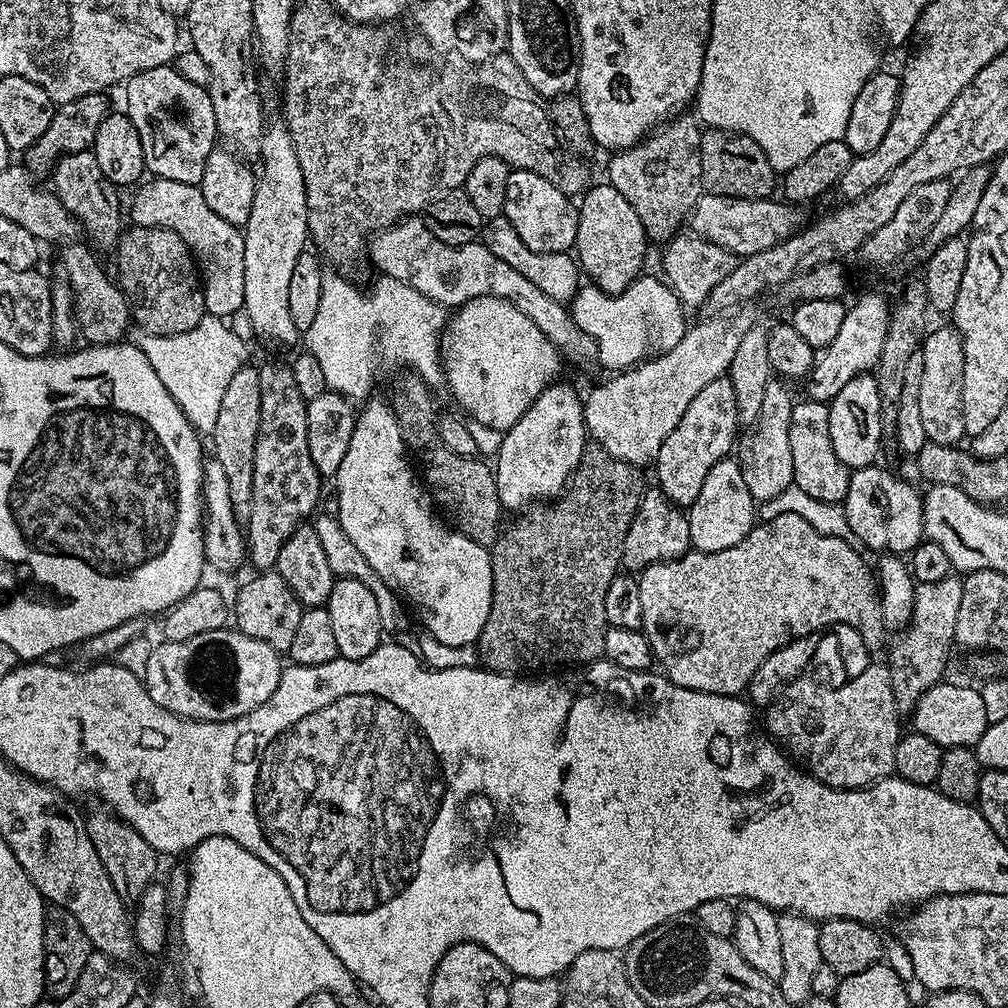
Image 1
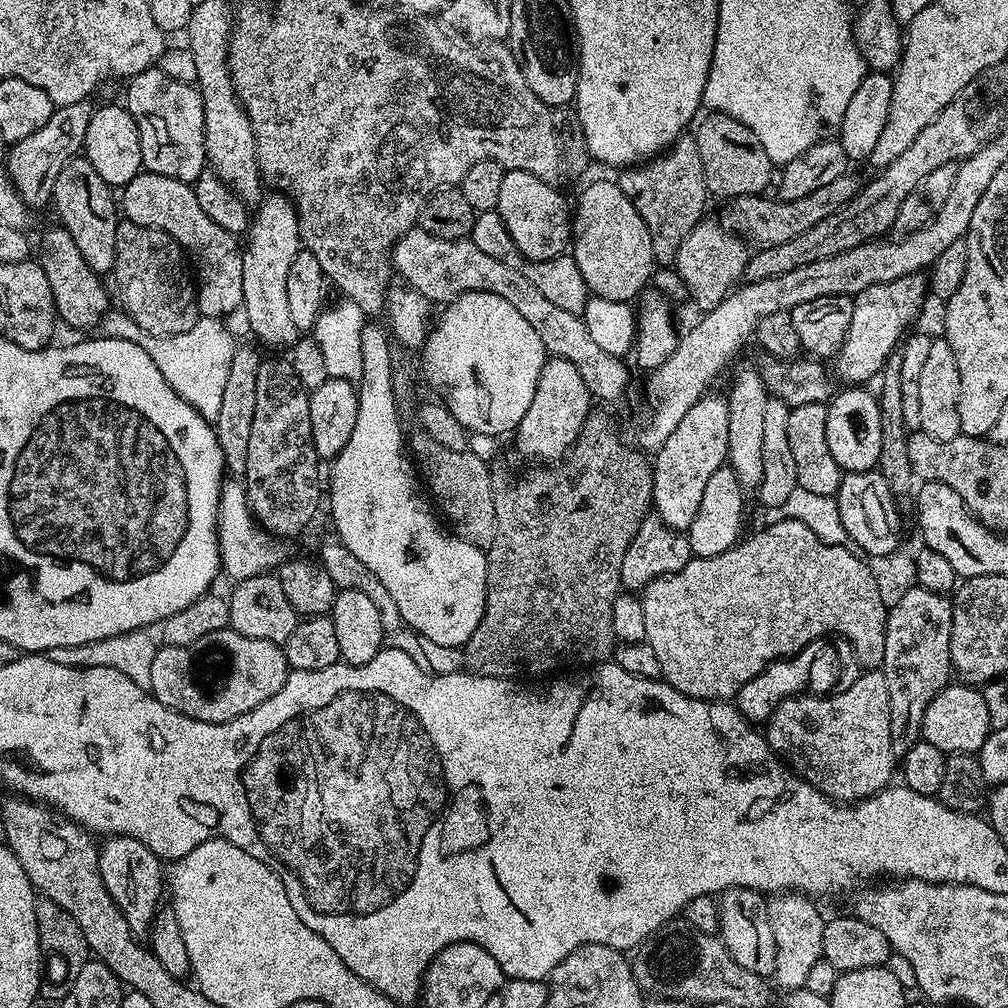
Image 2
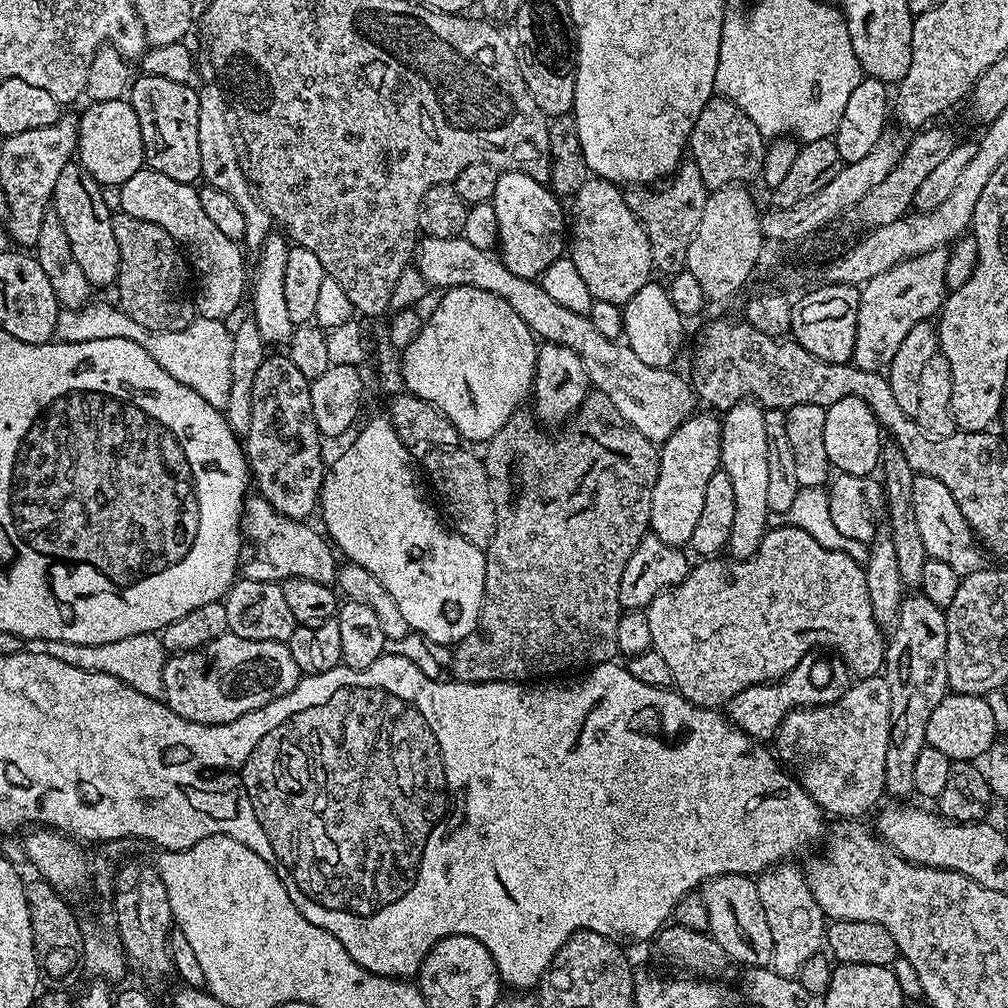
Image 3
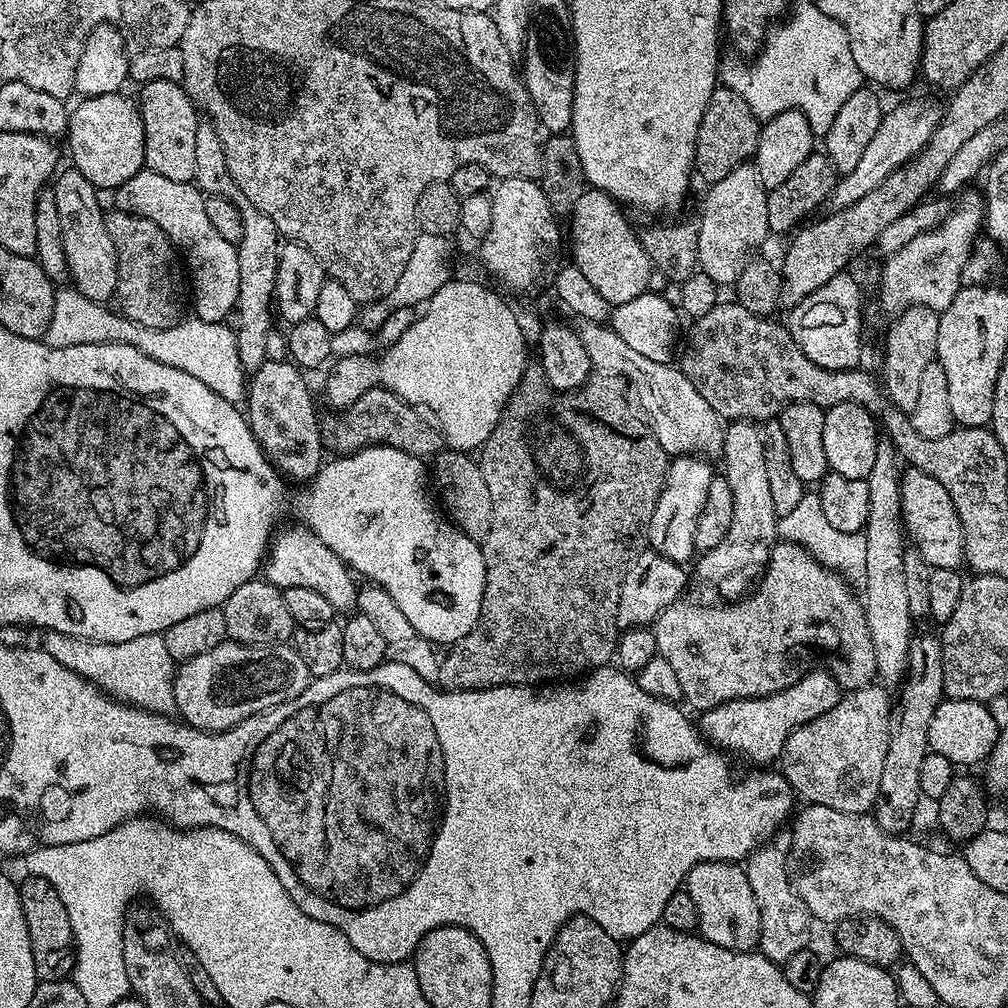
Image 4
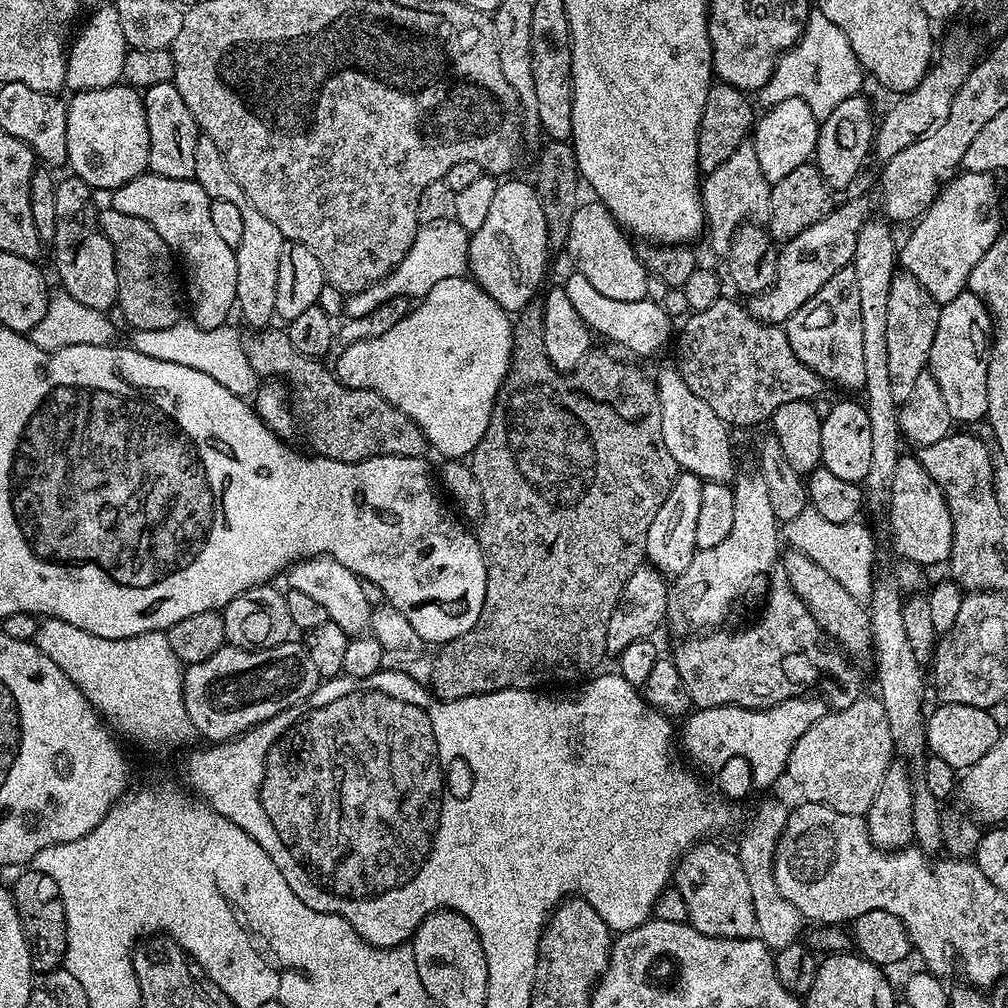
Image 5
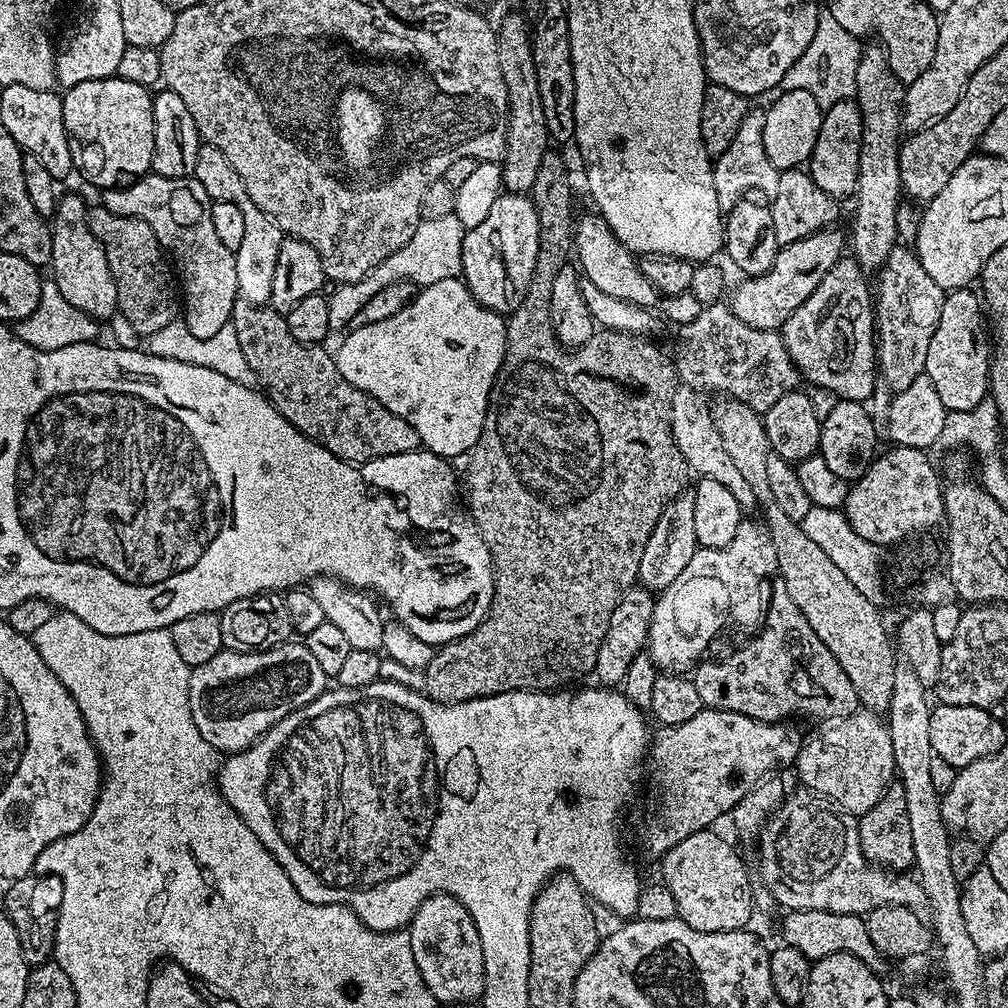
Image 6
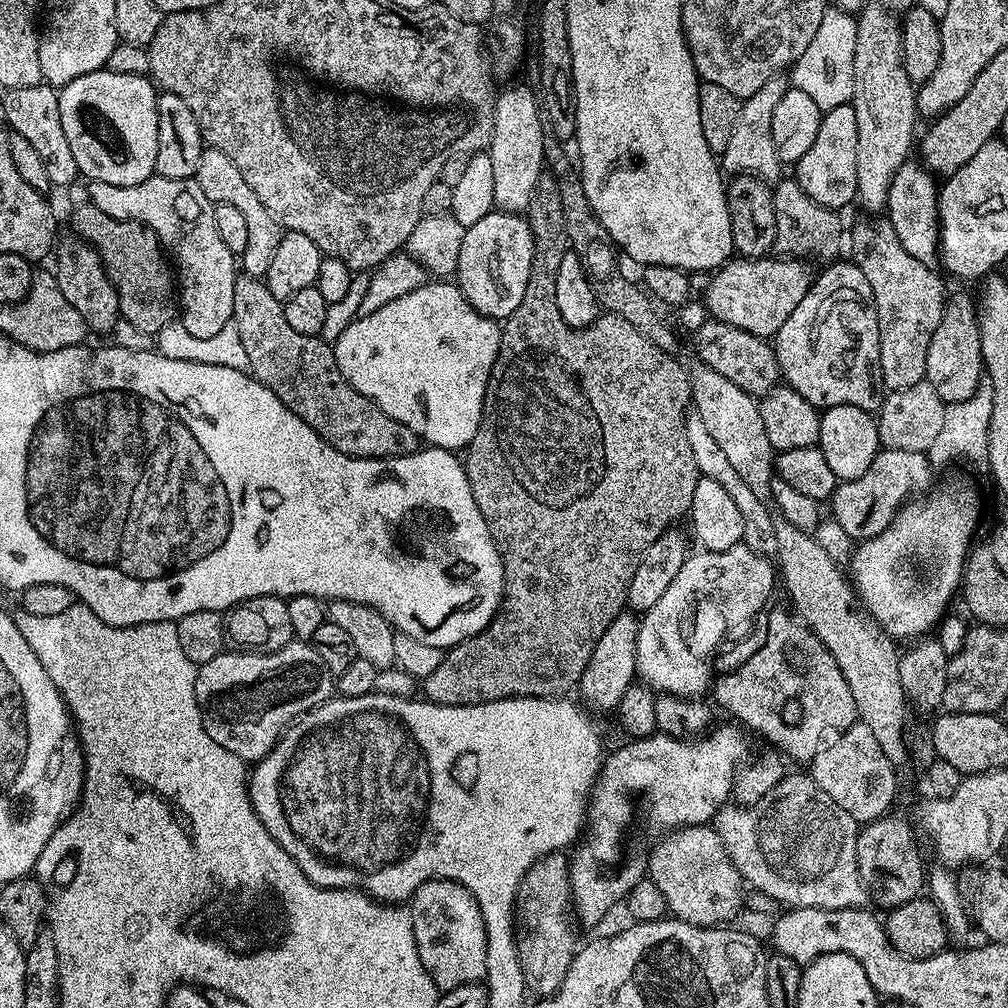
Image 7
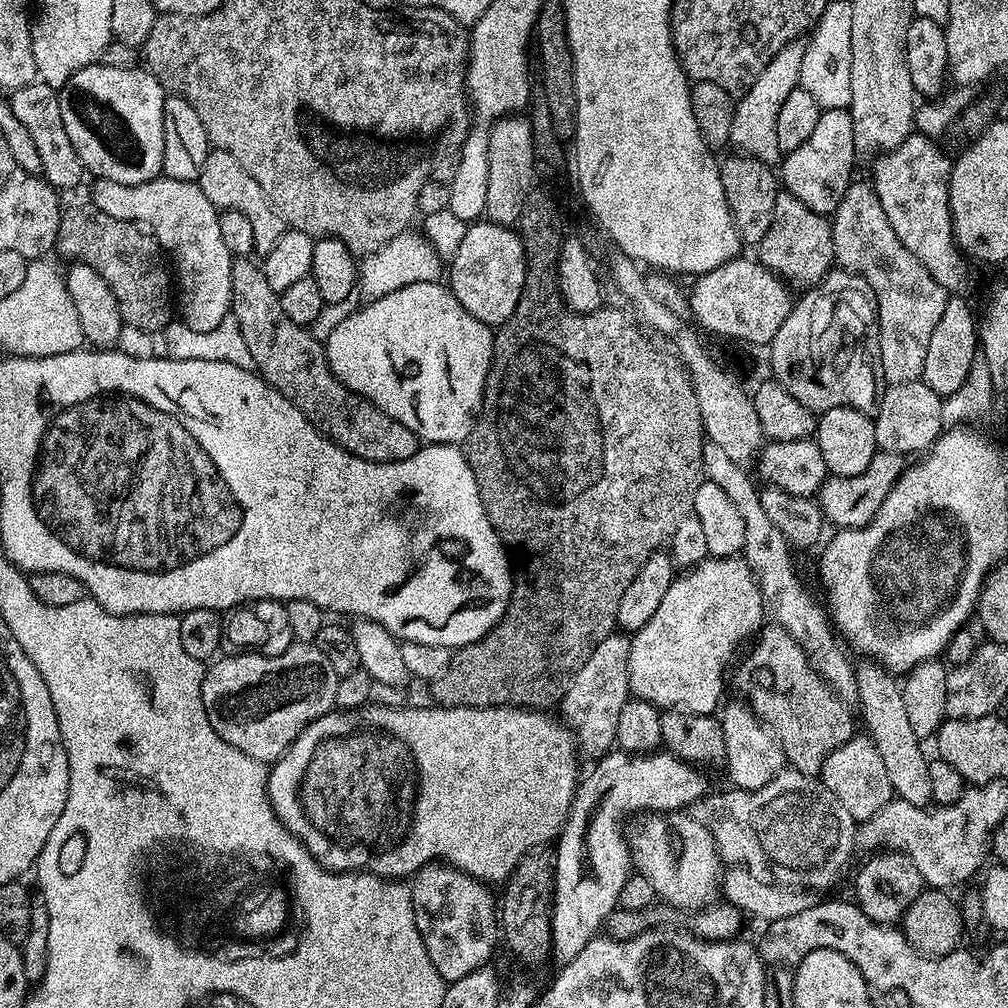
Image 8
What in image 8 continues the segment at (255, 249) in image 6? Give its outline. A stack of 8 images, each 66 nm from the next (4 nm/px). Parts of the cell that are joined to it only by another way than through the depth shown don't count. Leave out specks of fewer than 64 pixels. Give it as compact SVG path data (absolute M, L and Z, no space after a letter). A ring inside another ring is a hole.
M219 150L209 151L198 183L202 194L206 194L206 198L210 198L210 202L217 210L225 208L238 210L250 221L254 230L257 257L262 258L266 254L270 254L274 242L278 242L278 238L282 238L282 234L286 230L285 222L268 200L266 190L262 190L262 186L258 186L258 182L254 182L254 178L250 178L250 174L246 174L246 170L240 165L238 158L234 158L234 154Z

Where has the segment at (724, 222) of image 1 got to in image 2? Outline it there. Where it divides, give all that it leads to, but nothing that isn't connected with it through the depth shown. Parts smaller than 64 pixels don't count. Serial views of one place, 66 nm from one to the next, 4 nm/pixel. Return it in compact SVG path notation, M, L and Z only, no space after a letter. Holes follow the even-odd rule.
M845 174L834 178L834 182L826 182L826 186L818 186L818 190L814 190L814 194L806 194L806 198L767 200L767 195L764 194L737 196L731 201L732 212L736 215L737 229L735 228L735 231L747 237L757 249L780 246L798 237L798 234L805 233L810 226L817 225L822 218L829 217L830 214L834 214L840 207L846 206L851 199L854 199L860 192L862 180L852 175Z

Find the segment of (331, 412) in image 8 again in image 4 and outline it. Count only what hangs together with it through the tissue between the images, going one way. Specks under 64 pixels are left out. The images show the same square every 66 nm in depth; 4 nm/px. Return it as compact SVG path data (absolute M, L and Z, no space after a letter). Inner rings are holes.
M377 386L366 390L366 394L362 394L362 398L358 398L350 407L332 415L336 416L326 422L324 420L319 427L323 447L328 450L333 448L336 454L351 454L370 448L373 444L388 444L411 456L432 458L445 447L444 435L435 423L416 405L407 404L388 388Z

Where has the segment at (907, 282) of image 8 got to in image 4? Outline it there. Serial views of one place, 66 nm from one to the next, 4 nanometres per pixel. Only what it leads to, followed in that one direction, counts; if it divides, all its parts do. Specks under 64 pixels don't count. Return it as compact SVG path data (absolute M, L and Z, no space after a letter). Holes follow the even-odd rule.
M917 304L913 308L907 308L891 321L892 326L884 342L882 383L890 402L894 402L894 406L898 406L903 412L910 414L914 410L914 405L918 402L922 370L926 370L926 366L930 366L930 362L936 359L939 321L940 313Z

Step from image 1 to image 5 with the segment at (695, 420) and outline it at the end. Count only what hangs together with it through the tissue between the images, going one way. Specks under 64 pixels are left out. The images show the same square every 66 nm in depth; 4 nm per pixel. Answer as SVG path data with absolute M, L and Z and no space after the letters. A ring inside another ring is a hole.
M681 471L676 477L670 494L666 494L666 502L658 506L658 514L654 514L654 522L650 522L650 534L646 534L647 563L657 568L665 578L682 575L686 566L694 562L694 554L698 550L694 533L698 527L698 506L702 502L701 480L692 472Z

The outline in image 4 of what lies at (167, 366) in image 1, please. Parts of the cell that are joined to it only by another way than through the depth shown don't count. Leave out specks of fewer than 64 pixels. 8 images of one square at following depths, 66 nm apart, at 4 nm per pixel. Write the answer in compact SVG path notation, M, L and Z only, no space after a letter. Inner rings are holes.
M75 290L63 291L57 291L54 314L50 314L46 343L51 348L82 346L89 342L129 344L166 366L174 366L174 370L186 370L186 374L194 374L198 382L206 382L206 386L210 386L214 394L226 398L231 404L239 405L245 399L246 373L238 358L236 333L227 323L215 324L185 318L169 328L147 328L134 322L129 316L112 316L107 303L88 300L86 294Z

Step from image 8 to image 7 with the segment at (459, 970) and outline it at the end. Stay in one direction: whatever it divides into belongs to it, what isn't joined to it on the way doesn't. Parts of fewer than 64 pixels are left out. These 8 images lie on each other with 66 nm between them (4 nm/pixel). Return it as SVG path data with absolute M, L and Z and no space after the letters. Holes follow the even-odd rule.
M427 880L413 894L410 901L414 942L418 946L418 958L426 966L426 974L436 983L441 993L454 990L458 986L479 984L488 975L488 935L486 922L482 920L482 904L477 896L470 894L466 886L453 880Z

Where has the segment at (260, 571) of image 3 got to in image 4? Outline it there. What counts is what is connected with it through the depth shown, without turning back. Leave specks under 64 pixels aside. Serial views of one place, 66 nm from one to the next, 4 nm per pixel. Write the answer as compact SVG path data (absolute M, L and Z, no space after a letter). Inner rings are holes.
M303 526L282 528L270 541L262 565L263 579L270 581L275 588L281 590L290 586L303 586L315 590L328 599L337 614L351 613L357 607L358 584L355 584L357 581L349 565L344 564L342 558L338 558L338 554L334 554L334 550L330 550L330 546L326 546L326 542L322 542L322 538L318 538L318 534L314 534L309 528Z

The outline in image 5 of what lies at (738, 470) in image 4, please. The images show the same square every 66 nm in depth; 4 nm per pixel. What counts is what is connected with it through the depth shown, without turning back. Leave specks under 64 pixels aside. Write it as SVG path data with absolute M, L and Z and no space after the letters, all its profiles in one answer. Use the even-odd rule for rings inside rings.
M740 474L731 489L734 494L734 526L730 534L726 534L726 539L718 542L718 546L697 550L694 562L690 562L682 575L671 581L668 589L667 619L670 624L672 620L674 631L684 632L680 634L723 625L720 623L723 622L732 599L739 594L740 587L751 576L760 576L764 571L765 575L777 563L782 532L778 527L774 506L770 506L766 482L759 474Z

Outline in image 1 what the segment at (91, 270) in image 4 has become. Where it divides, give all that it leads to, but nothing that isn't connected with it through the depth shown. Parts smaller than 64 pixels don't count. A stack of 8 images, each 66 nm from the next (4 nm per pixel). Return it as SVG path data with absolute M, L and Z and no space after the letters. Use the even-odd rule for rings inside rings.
M89 150L87 152L71 152L69 156L62 157L56 163L56 167L52 169L50 180L53 180L51 183L54 185L54 191L62 202L62 206L79 222L83 235L89 236L87 239L97 249L115 249L122 231L122 223L120 224L121 189L117 185L111 184L106 178L106 174L102 174L95 154Z

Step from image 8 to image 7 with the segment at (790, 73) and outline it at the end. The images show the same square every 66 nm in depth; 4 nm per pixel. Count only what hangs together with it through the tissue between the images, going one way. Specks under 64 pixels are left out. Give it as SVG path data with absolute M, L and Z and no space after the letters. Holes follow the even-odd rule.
M780 74L771 76L766 86L758 90L758 94L750 94L750 98L741 103L738 118L734 122L734 131L730 137L730 146L726 146L722 154L722 168L725 173L756 176L765 182L776 182L781 179L782 163L778 151L774 148L771 127L774 110L777 109L784 92L790 87L789 81L785 77L783 80L782 77Z

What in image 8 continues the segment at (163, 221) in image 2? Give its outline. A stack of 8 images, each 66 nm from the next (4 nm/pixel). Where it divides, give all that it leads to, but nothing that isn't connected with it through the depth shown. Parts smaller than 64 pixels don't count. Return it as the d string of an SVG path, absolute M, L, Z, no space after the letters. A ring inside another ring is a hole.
M166 175L141 184L123 184L99 178L91 182L90 203L94 207L102 210L102 214L110 214L110 218L131 220L143 226L160 243L161 249L170 254L174 284L178 289L179 319L190 326L190 330L214 330L214 326L226 319L232 310L230 266L234 257L230 250L226 250L218 230L220 212L210 198L202 194L199 183L172 180Z

